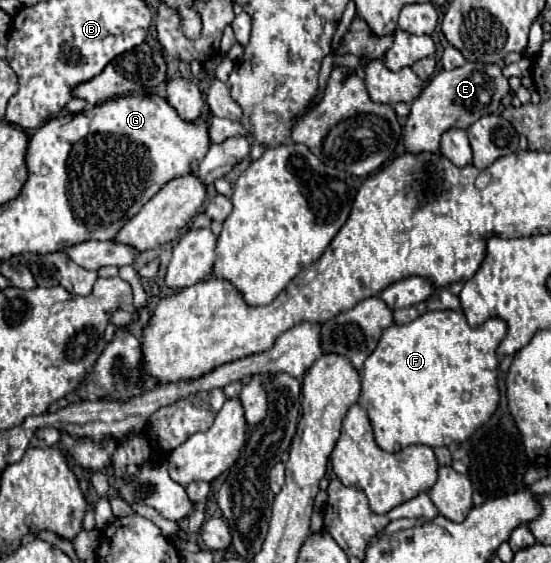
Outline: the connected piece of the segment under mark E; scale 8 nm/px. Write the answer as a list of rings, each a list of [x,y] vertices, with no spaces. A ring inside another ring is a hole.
[[[467,62],[455,70],[441,70],[411,104],[411,114],[403,128],[407,150],[439,150],[439,138],[449,128],[469,128],[481,116],[499,110],[509,82],[497,64]]]

